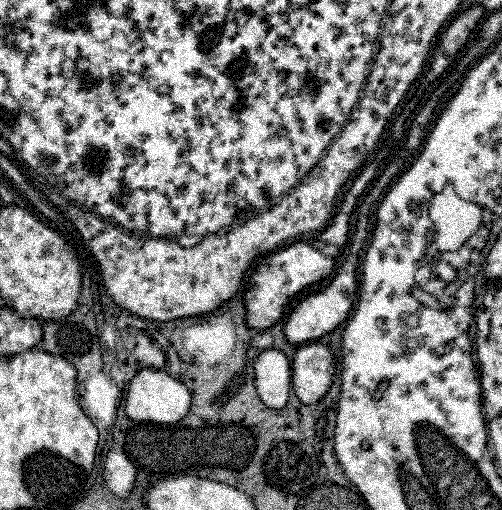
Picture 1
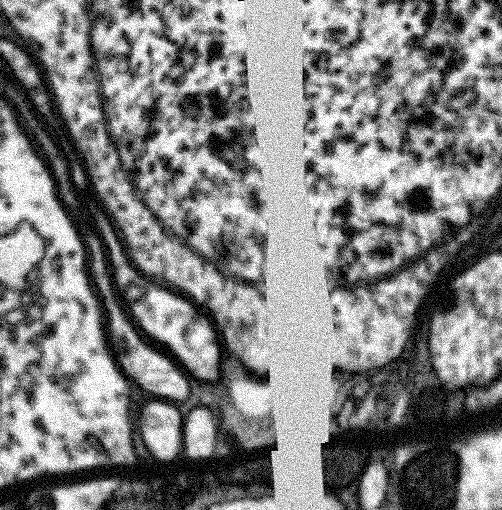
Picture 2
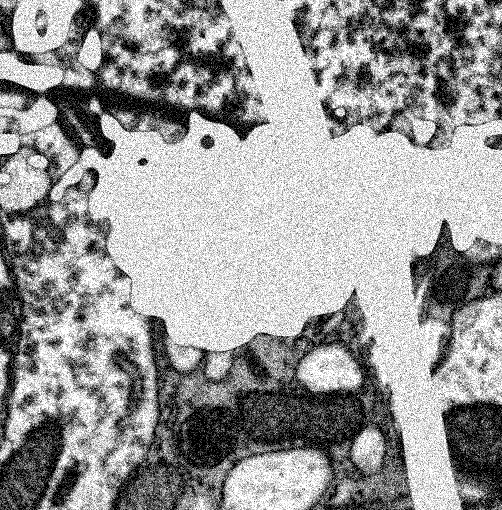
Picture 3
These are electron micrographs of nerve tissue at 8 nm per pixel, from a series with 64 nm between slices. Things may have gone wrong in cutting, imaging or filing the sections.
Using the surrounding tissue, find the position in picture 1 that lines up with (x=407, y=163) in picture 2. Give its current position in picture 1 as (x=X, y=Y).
(x=104, y=122)

